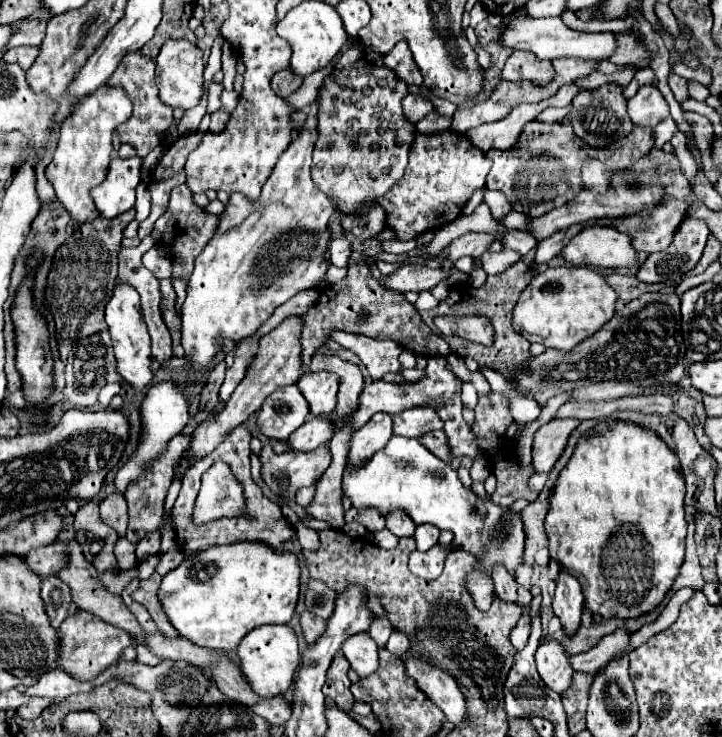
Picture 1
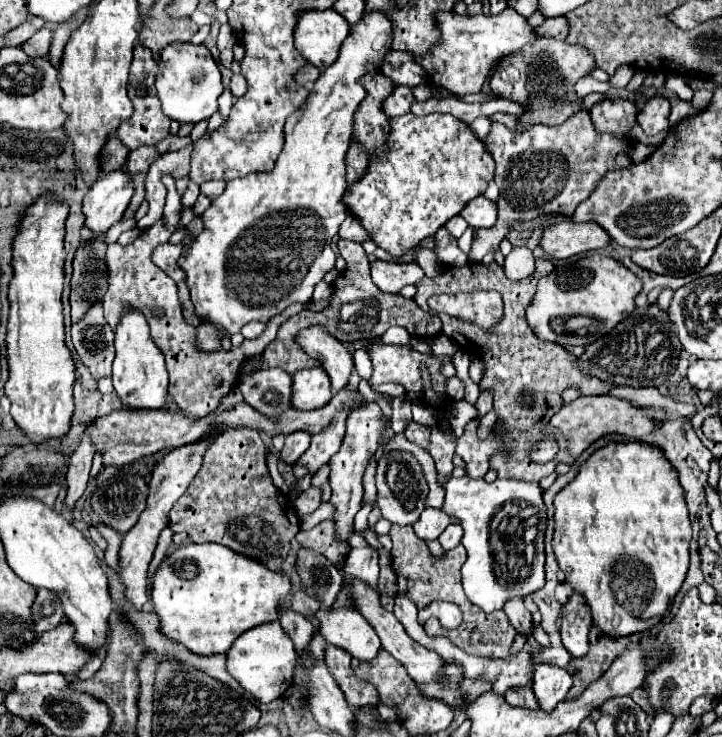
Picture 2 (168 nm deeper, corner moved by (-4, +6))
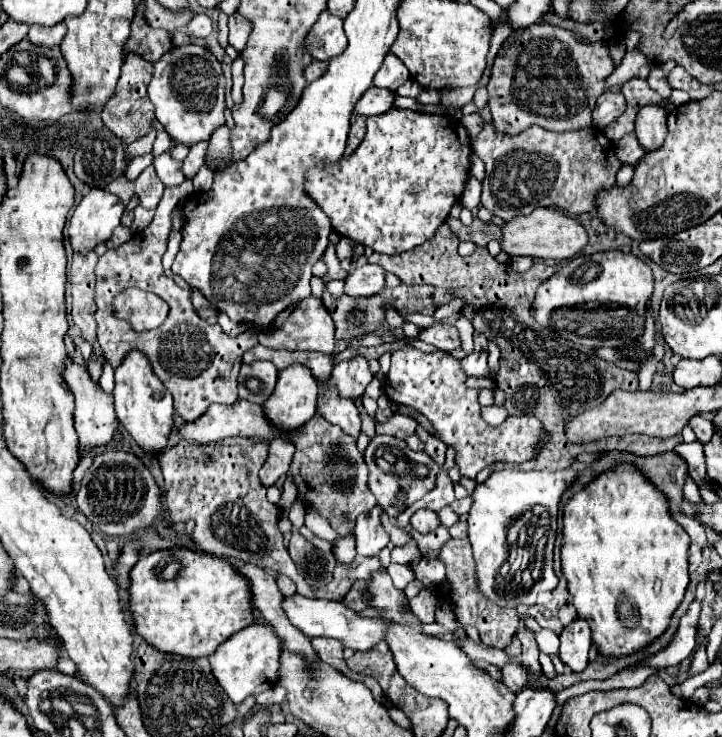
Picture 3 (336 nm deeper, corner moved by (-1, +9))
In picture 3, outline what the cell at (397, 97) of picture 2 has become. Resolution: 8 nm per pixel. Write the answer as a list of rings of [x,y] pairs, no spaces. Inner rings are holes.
[[[371,86],[371,90],[367,90],[363,94],[363,98],[359,98],[359,102],[355,102],[353,112],[361,114],[361,116],[377,116],[377,114],[383,114],[383,112],[387,112],[387,110],[393,108],[393,96],[395,94],[389,92],[389,90]]]

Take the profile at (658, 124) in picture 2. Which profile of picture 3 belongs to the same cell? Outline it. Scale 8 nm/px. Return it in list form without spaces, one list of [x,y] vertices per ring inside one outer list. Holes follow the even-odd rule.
[[[643,106],[637,114],[635,134],[645,152],[657,150],[667,136],[667,112],[659,106]]]

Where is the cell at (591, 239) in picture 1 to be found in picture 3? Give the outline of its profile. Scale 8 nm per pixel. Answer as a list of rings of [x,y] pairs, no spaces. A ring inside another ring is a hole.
[[[539,208],[529,216],[521,214],[519,218],[511,218],[499,228],[499,232],[501,232],[501,238],[499,238],[501,250],[507,252],[509,256],[565,260],[575,256],[587,244],[585,228],[577,220],[565,216],[561,210],[553,210],[553,208]]]

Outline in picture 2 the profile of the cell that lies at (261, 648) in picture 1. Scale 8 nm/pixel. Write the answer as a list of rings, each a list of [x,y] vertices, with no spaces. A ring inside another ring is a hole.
[[[280,621],[264,623],[264,625],[258,625],[256,629],[242,633],[226,655],[228,655],[228,665],[226,665],[228,673],[260,703],[270,703],[282,697],[294,683],[298,651],[290,641],[288,633],[282,629]]]

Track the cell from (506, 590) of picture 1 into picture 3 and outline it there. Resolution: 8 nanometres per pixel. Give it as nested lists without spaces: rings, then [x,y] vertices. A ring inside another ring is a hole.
[[[521,626],[519,632],[517,632],[517,638],[523,644],[523,652],[519,656],[519,662],[529,670],[529,674],[533,674],[535,678],[541,678],[543,670],[541,670],[541,664],[539,664],[539,648],[537,648],[537,642],[533,638],[533,632],[527,630],[525,626]]]

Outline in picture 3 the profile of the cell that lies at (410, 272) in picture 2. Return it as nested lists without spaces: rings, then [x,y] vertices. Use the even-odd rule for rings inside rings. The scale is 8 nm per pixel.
[[[363,264],[347,274],[343,292],[349,296],[375,296],[385,288],[385,272],[377,264]]]

